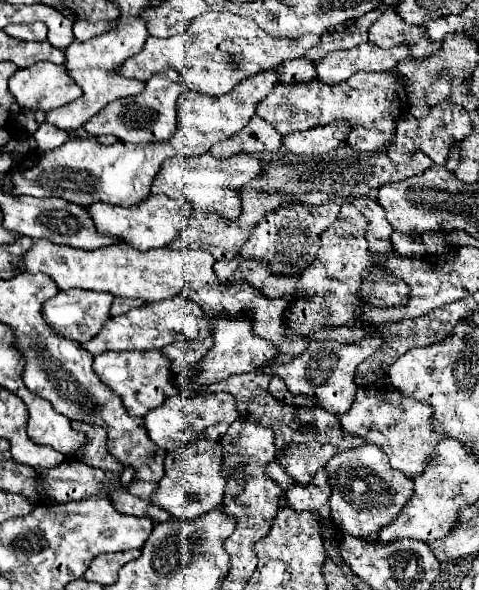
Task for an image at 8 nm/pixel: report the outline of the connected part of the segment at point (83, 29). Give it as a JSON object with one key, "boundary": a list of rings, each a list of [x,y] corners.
{"boundary":[[[111,19],[111,21],[97,21],[97,23],[91,23],[91,21],[77,21],[73,25],[73,33],[75,33],[75,39],[77,41],[87,41],[91,37],[97,37],[97,35],[103,35],[111,29],[117,27],[117,19]]]}

